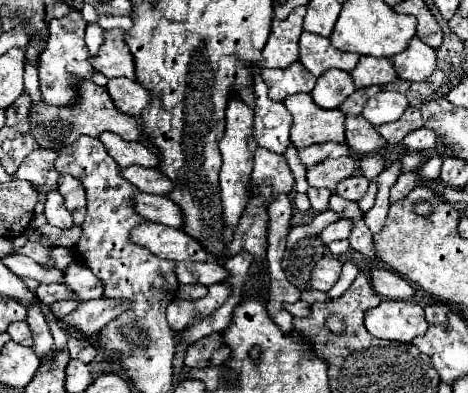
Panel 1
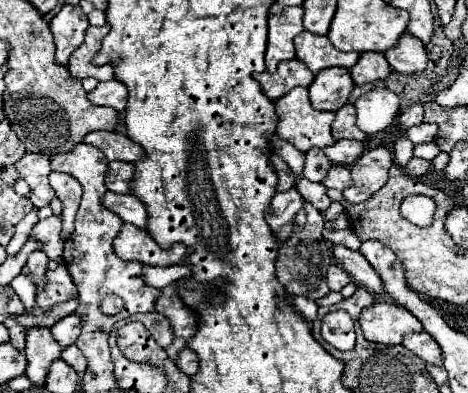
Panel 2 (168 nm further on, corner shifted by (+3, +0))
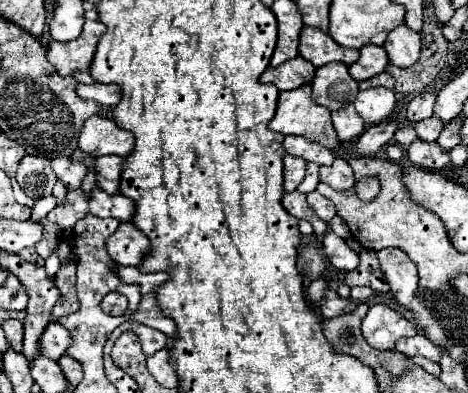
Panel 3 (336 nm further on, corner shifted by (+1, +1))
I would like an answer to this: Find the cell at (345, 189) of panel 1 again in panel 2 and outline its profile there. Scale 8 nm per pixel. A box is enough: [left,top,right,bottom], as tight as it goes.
[323,166,353,190]

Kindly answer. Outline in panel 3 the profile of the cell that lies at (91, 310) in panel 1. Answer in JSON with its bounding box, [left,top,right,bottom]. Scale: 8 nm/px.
[41,321,69,361]

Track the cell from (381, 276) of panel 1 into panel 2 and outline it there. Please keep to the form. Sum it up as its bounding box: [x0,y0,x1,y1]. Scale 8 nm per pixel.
[333,246,385,294]

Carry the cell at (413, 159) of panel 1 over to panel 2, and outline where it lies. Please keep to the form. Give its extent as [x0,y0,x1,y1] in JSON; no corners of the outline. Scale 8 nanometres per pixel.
[413,142,441,160]

